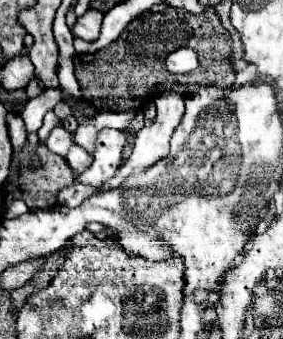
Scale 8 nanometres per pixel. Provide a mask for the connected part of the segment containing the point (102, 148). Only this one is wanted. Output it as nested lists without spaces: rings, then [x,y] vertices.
[[[101,129],[95,137],[93,165],[85,173],[81,173],[79,179],[87,185],[97,185],[103,179],[109,179],[111,175],[115,175],[127,145],[129,145],[127,133],[115,131],[115,129]]]

